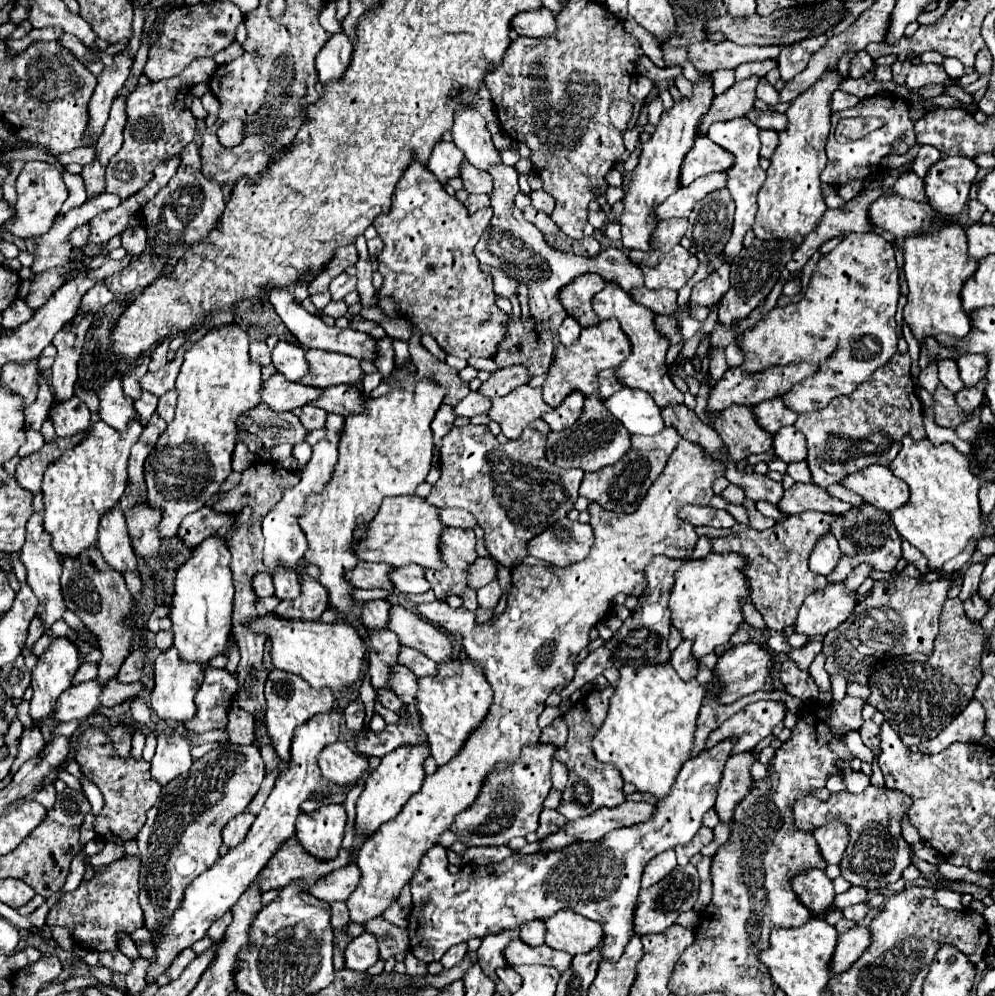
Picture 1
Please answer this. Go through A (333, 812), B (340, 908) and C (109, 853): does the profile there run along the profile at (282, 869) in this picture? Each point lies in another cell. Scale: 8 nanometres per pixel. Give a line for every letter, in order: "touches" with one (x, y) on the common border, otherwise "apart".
A: touches (313, 856)
B: apart
C: apart

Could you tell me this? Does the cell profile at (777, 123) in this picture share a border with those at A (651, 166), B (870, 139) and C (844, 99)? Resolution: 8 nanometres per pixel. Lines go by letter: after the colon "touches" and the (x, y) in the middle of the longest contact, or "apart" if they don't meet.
A: apart
B: apart
C: apart

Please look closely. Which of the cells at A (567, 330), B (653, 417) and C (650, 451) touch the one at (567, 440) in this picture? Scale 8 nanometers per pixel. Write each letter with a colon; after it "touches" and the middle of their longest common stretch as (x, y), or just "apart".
A: apart
B: touches (616, 418)
C: touches (615, 462)

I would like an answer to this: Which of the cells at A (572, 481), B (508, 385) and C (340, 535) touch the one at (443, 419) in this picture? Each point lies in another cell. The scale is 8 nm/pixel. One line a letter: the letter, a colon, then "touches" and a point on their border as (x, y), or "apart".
A: touches (444, 438)
B: apart
C: touches (432, 431)

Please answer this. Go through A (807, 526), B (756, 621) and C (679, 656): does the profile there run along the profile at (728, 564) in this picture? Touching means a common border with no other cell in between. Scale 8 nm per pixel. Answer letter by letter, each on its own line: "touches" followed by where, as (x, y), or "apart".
A: touches (742, 567)
B: touches (742, 606)
C: touches (691, 648)

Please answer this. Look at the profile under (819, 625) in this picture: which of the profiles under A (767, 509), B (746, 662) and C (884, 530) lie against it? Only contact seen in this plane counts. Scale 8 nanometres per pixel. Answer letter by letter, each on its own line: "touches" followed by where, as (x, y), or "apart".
A: apart
B: apart
C: touches (834, 582)

